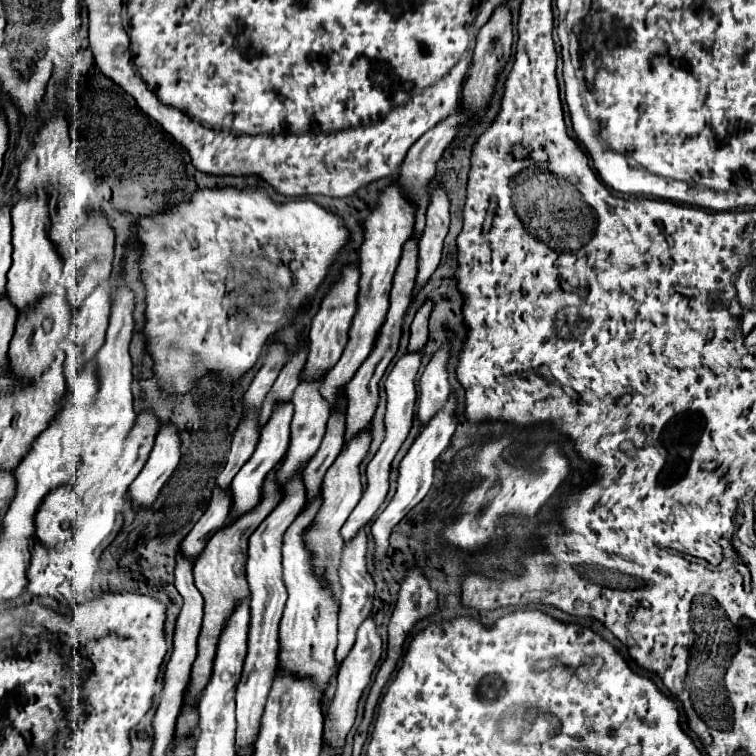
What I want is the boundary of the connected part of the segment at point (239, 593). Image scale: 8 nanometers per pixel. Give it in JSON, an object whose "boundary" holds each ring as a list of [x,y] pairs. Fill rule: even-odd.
{"boundary":[[[278,463],[264,479],[262,485],[262,497],[258,501],[258,505],[254,509],[250,509],[248,513],[240,515],[234,523],[222,527],[220,531],[216,531],[216,535],[206,543],[206,547],[202,549],[202,553],[196,559],[194,565],[194,581],[196,587],[200,589],[202,597],[204,597],[204,623],[202,623],[202,631],[198,637],[198,657],[192,665],[192,683],[190,683],[190,695],[186,701],[194,701],[200,697],[200,693],[204,691],[210,675],[212,675],[212,661],[216,655],[216,645],[218,645],[218,637],[220,631],[228,619],[228,615],[232,613],[234,605],[242,599],[246,599],[248,593],[248,583],[246,583],[246,559],[248,559],[248,537],[256,531],[256,527],[272,513],[272,509],[278,505],[280,501],[280,485],[276,479],[278,469],[282,467],[282,463]]]}

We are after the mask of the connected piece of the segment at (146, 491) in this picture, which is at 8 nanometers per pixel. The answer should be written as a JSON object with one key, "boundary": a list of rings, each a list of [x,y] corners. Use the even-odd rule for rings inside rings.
{"boundary":[[[168,423],[158,431],[150,459],[128,489],[128,497],[136,507],[154,503],[160,487],[164,487],[180,463],[180,445],[180,429],[176,425]]]}

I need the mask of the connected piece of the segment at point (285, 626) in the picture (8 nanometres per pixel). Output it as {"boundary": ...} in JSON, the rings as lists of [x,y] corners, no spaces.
{"boundary":[[[322,493],[316,495],[310,505],[302,511],[302,515],[290,525],[286,531],[284,547],[282,547],[282,567],[284,567],[284,583],[288,589],[286,609],[280,621],[280,643],[282,643],[282,665],[288,673],[298,673],[304,677],[312,677],[322,689],[330,675],[334,673],[334,647],[336,647],[336,625],[340,603],[322,573],[314,567],[314,555],[306,547],[306,531],[314,523],[322,507]]]}

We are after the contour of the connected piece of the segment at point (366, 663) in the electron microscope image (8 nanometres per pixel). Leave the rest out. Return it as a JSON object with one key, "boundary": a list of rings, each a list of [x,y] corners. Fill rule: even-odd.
{"boundary":[[[370,615],[358,629],[356,633],[356,643],[350,651],[350,655],[344,659],[342,667],[340,667],[340,673],[338,673],[338,691],[334,695],[334,703],[330,705],[330,711],[328,711],[328,717],[326,717],[326,725],[324,725],[324,739],[332,745],[332,747],[338,747],[342,749],[344,747],[344,739],[348,735],[348,731],[352,729],[352,723],[356,719],[356,705],[358,705],[358,699],[362,695],[362,691],[366,689],[366,685],[370,683],[370,677],[372,677],[372,671],[374,667],[378,665],[380,661],[380,655],[382,655],[382,639],[380,639],[380,633],[378,633],[378,625],[374,621],[374,615]]]}

